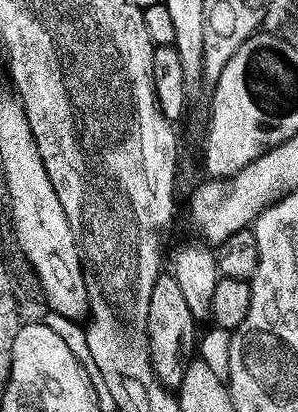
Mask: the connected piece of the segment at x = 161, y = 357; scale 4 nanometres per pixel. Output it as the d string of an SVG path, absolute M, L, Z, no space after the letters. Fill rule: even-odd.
M162 275L155 279L155 287L151 287L151 307L147 311L147 335L149 336L149 354L155 375L164 383L165 388L177 391L181 385L184 372L189 368L190 362L194 360L195 350L199 345L198 322L194 321L187 302L183 299L183 290L179 283L171 275Z

